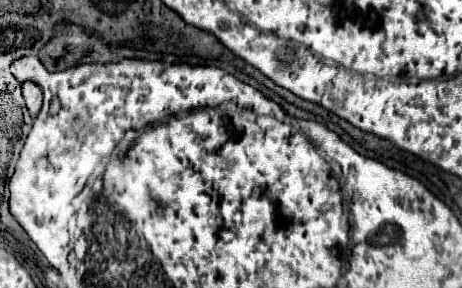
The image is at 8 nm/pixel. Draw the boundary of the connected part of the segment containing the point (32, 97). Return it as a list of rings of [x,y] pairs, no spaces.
[[[23,83],[23,97],[31,119],[35,119],[41,111],[41,89],[35,83]]]

